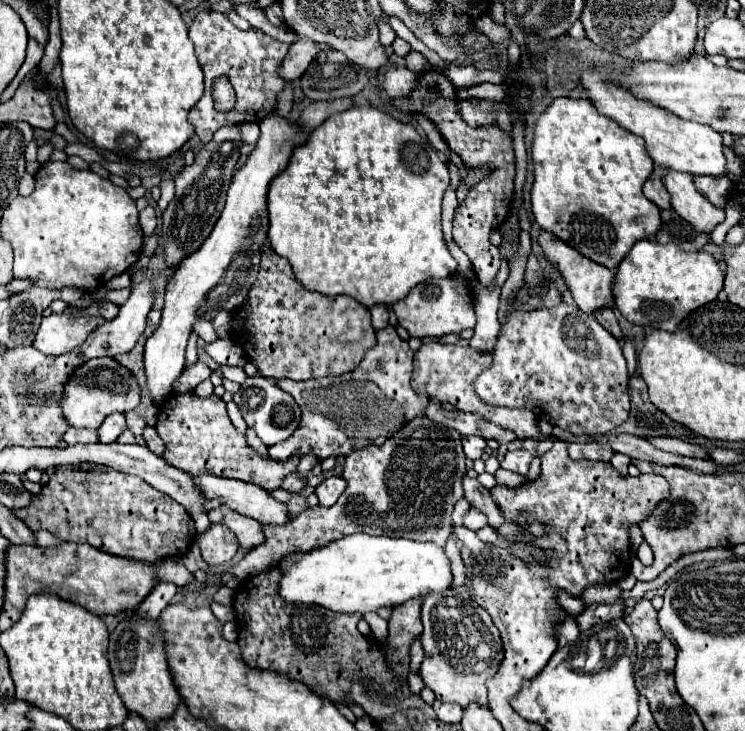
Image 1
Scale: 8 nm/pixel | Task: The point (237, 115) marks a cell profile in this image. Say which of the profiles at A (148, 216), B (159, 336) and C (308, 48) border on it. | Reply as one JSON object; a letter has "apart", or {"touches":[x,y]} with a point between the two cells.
{"A":"apart","B":{"touches":[266,116]},"C":{"touches":[281,65]}}

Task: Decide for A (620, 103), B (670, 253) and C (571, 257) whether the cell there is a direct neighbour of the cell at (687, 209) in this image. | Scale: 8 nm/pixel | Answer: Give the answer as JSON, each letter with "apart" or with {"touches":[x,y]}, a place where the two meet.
{"A":{"touches":[676,169]},"B":"apart","C":"apart"}

